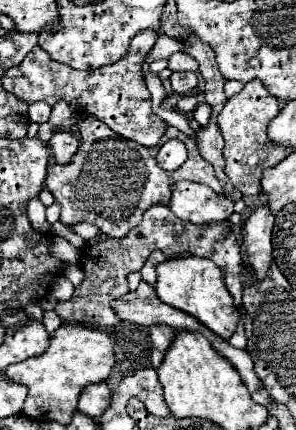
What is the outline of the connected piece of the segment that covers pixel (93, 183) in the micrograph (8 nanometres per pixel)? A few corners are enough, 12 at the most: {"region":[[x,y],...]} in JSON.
{"region":[[80,117],[50,163],[60,221],[124,237],[180,179],[156,153]]}

